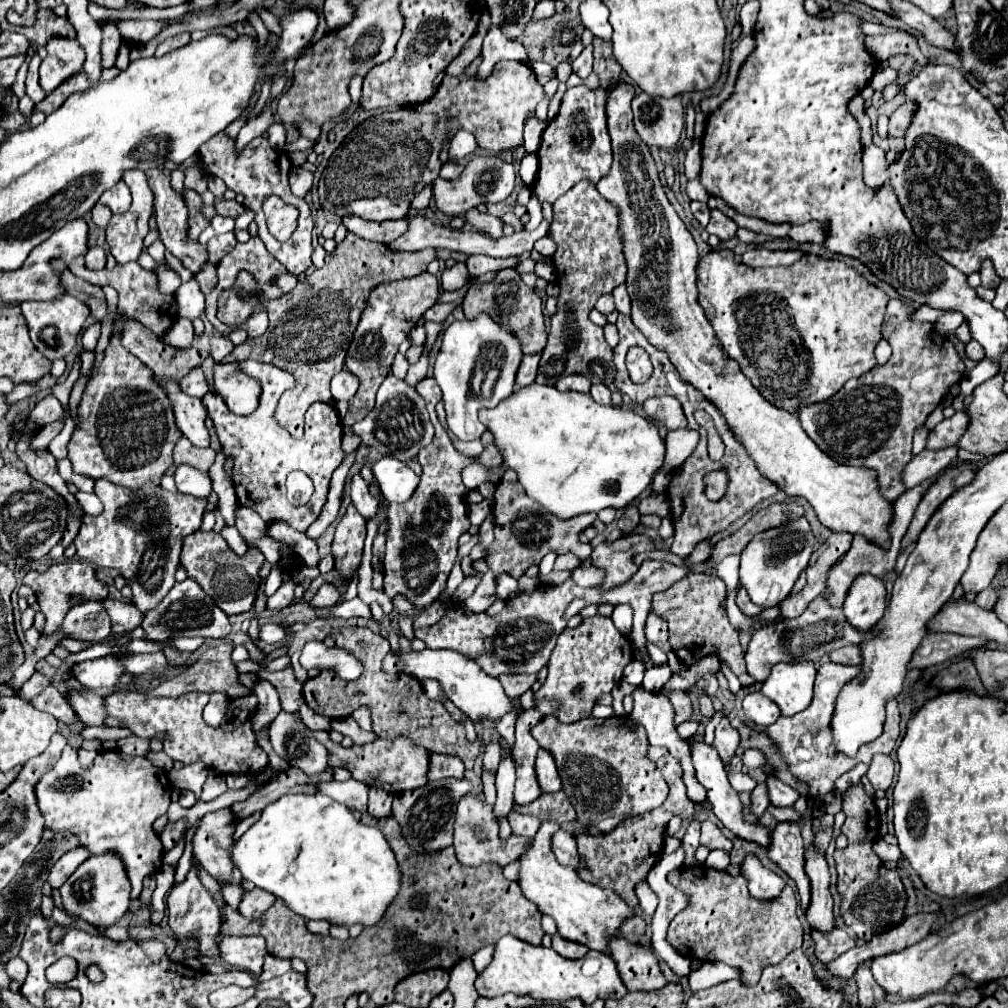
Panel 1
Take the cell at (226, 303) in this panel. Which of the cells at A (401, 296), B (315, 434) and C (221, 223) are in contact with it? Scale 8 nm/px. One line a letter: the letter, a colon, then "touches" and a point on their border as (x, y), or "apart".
A: touches (366, 305)
B: touches (282, 394)
C: apart

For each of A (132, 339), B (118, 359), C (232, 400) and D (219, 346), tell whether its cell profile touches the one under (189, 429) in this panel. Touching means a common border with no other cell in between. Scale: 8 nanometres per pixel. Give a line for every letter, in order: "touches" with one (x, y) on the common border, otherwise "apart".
A: touches (169, 378)
B: touches (171, 407)
C: apart
D: apart

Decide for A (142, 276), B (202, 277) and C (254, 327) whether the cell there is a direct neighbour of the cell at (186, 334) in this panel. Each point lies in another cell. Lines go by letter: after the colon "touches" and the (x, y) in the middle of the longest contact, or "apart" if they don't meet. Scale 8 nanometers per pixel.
A: touches (169, 328)
B: apart
C: apart

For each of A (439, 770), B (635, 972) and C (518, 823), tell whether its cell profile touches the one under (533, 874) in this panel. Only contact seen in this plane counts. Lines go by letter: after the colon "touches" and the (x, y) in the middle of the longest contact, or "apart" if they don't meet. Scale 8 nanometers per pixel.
A: apart
B: touches (607, 941)
C: touches (537, 830)

